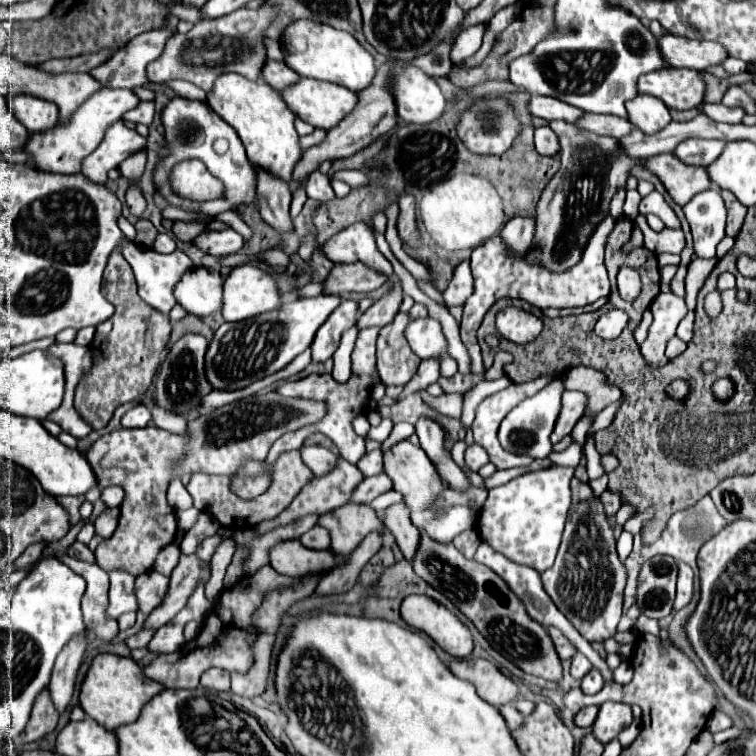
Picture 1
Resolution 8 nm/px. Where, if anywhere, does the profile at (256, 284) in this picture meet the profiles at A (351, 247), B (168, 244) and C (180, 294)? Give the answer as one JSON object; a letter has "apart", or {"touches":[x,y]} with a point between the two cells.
{"A":"apart","B":"apart","C":{"touches":[221,295]}}

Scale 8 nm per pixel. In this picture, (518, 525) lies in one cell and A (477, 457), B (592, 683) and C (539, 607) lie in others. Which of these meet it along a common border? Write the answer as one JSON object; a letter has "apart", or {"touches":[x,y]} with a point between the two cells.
{"A":"apart","B":"apart","C":{"touches":[509,558]}}

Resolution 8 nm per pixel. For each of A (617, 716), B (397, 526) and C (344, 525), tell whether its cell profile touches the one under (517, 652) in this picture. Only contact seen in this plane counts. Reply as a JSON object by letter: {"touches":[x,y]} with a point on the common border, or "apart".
{"A":"apart","B":{"touches":[417,546]},"C":"apart"}

